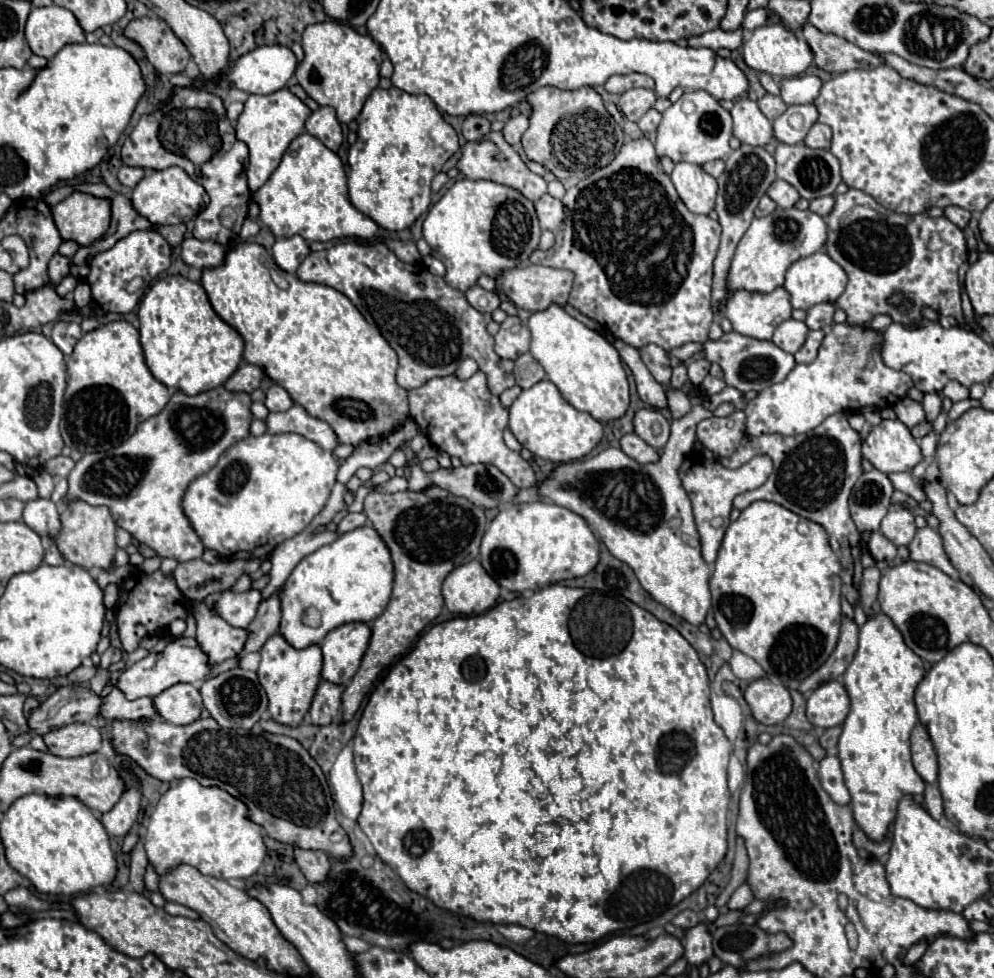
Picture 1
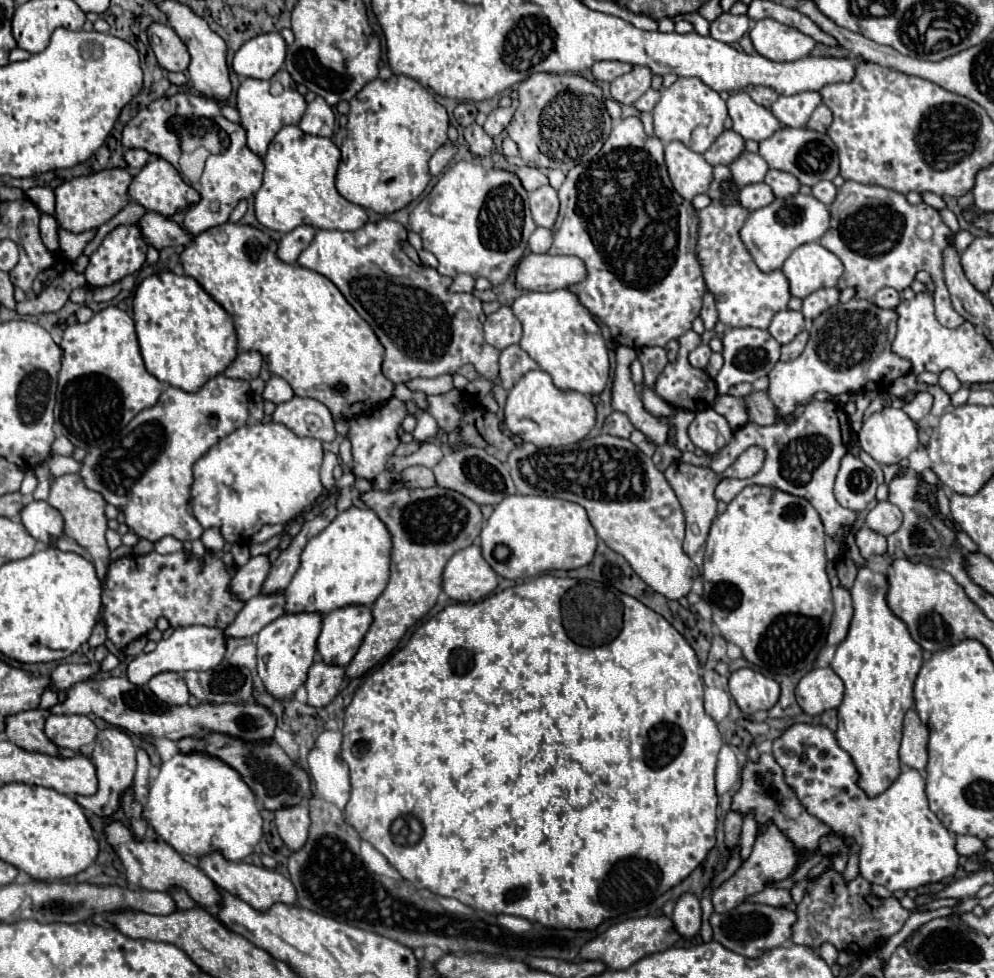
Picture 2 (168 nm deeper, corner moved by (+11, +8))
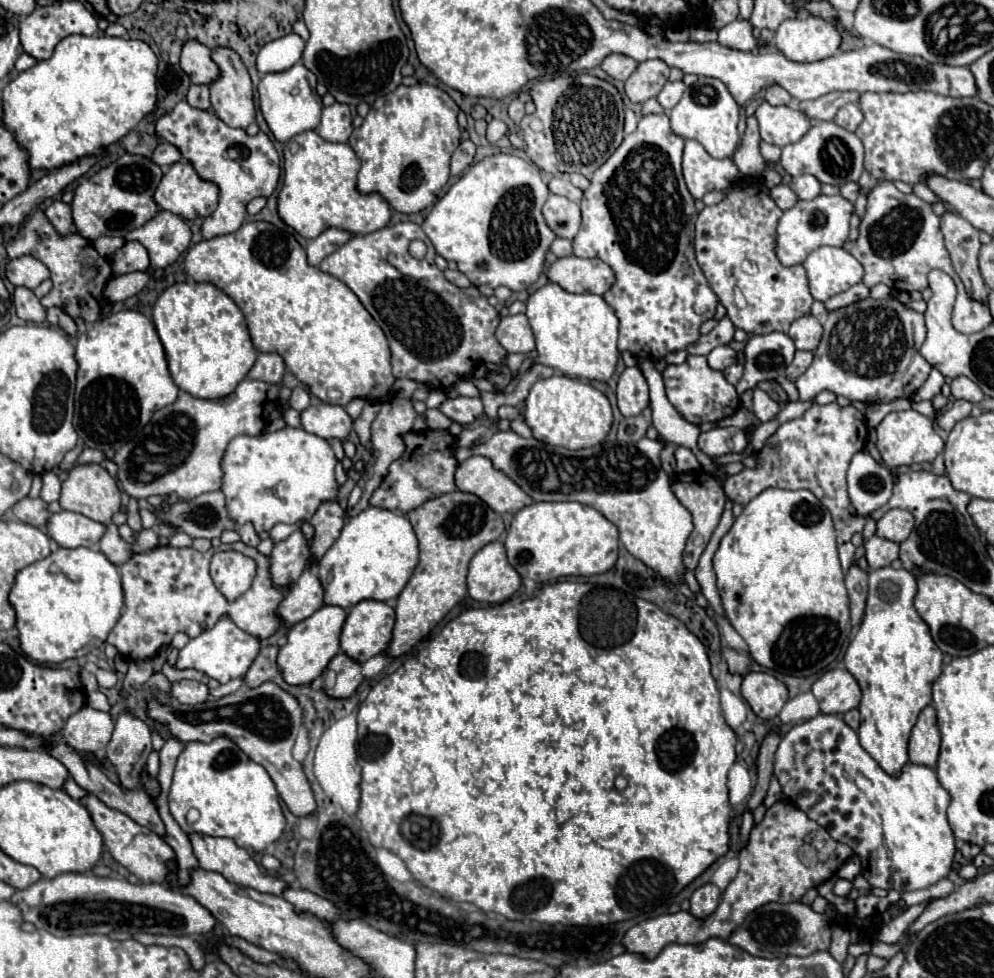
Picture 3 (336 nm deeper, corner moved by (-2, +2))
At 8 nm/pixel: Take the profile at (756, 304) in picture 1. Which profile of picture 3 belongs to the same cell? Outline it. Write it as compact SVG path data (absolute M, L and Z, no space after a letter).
M748 178L744 188L724 190L726 198L720 204L706 206L696 220L696 260L726 308L732 324L746 334L788 332L790 324L810 314L814 302L804 268L784 268L776 260L776 224L782 210L768 198L768 188L760 178Z

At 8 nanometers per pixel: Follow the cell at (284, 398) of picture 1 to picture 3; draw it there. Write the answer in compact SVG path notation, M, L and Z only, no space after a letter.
M294 388L292 394L290 394L290 400L288 400L288 402L290 402L290 408L302 412L304 408L310 406L310 394L308 394L306 388Z

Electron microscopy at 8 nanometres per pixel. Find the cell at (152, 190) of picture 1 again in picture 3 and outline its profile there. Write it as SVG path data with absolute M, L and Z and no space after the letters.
M184 160L170 166L162 176L154 202L172 214L186 220L206 218L218 206L218 188L212 182L204 182L194 168Z

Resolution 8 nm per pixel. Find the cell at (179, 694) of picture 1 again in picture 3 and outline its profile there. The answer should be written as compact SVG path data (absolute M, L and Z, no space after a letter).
M180 680L174 682L170 688L172 698L176 698L182 704L200 704L208 698L208 686L196 682L196 680Z

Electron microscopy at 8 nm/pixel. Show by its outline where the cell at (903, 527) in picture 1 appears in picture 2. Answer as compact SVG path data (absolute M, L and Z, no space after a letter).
M879 502L873 510L869 510L869 514L865 516L865 524L877 532L877 534L883 534L883 536L889 536L893 534L895 530L899 530L903 522L903 514L901 510L891 504L891 502Z

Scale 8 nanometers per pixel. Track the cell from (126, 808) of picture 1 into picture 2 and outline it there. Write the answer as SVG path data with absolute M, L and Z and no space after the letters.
M105 728L97 734L97 744L91 754L97 778L99 778L99 788L97 794L93 796L75 796L75 802L83 806L85 810L95 812L101 818L111 818L113 812L119 808L119 798L121 794L131 786L133 774L135 774L135 744L131 736L119 728Z

